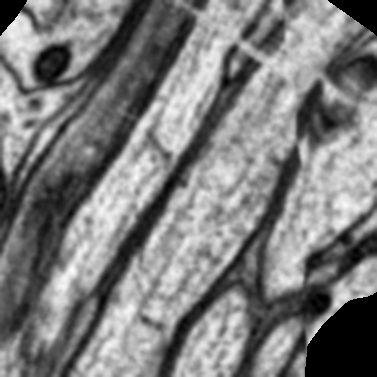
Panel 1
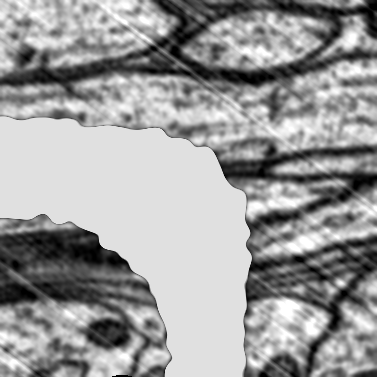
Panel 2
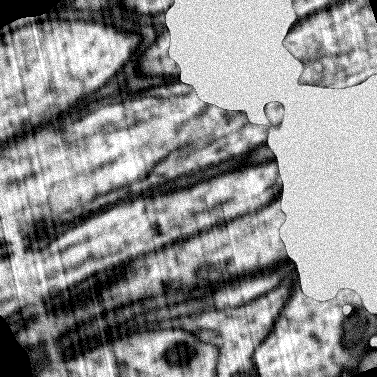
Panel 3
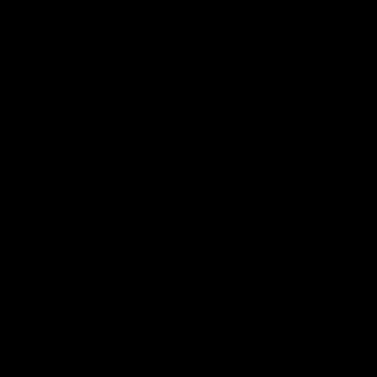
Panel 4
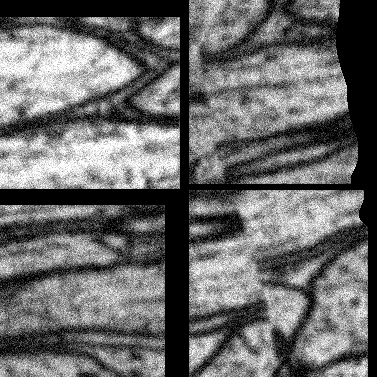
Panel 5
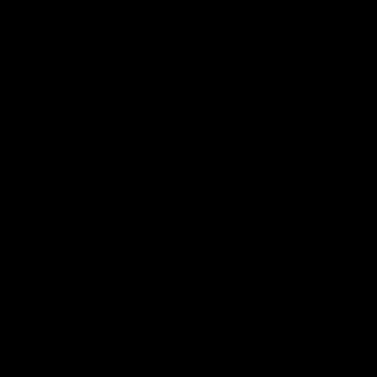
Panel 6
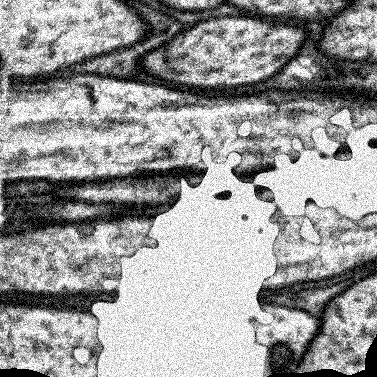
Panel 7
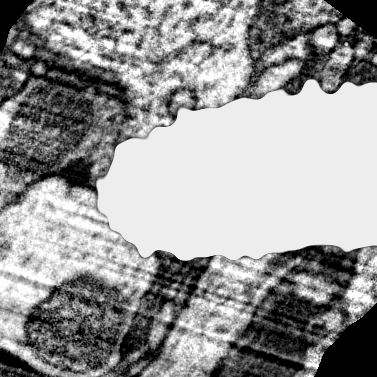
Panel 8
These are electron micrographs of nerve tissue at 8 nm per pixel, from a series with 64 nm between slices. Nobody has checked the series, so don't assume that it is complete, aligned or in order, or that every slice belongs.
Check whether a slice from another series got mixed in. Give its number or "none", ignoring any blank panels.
8

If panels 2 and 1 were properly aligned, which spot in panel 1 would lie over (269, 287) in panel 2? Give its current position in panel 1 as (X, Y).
(3, 221)

